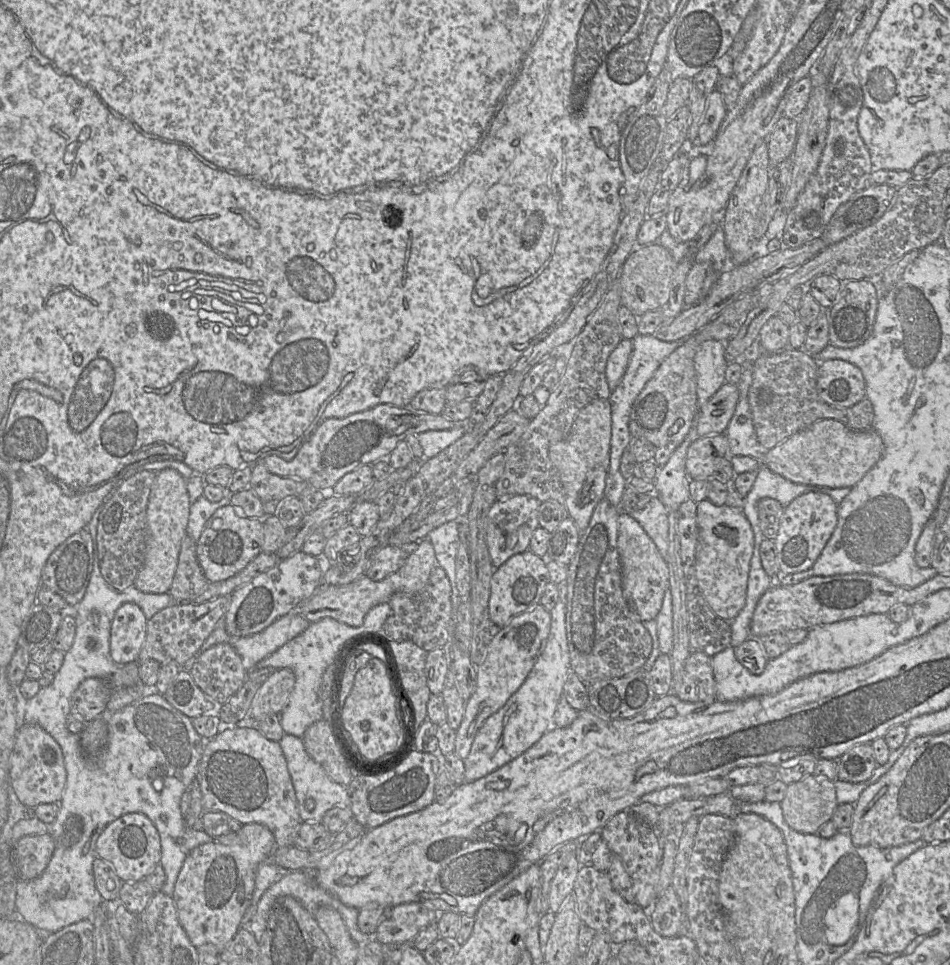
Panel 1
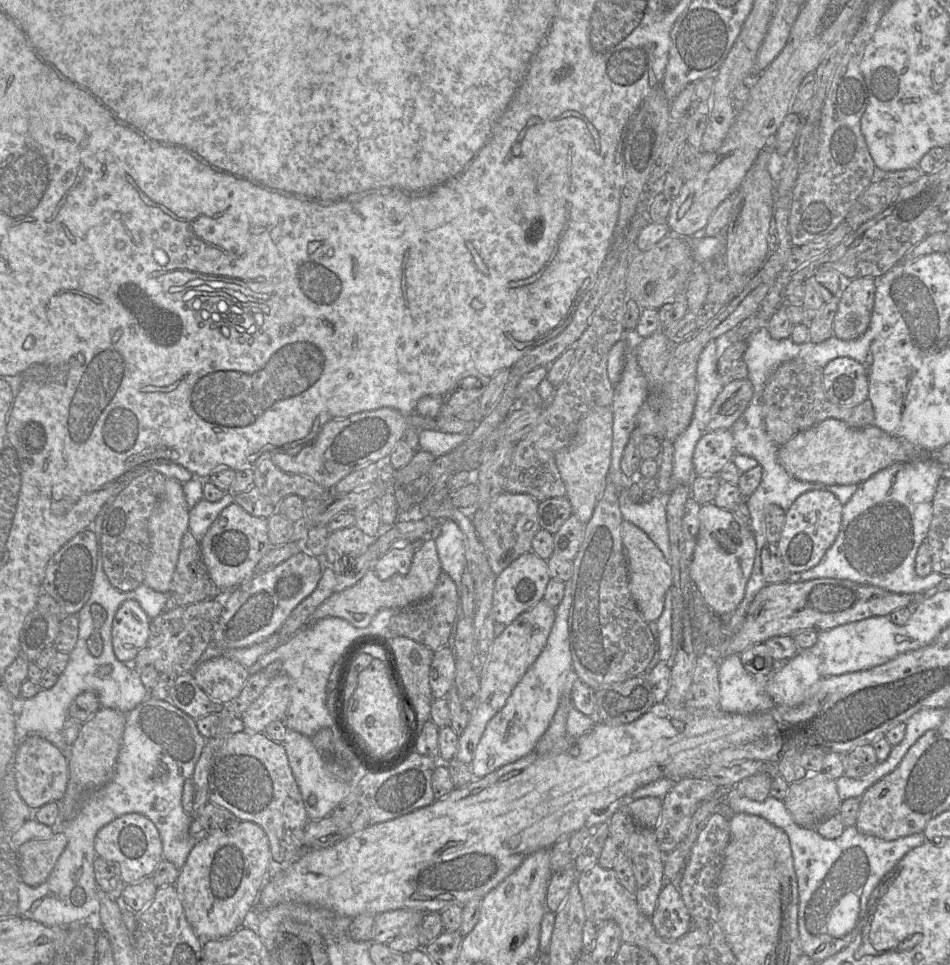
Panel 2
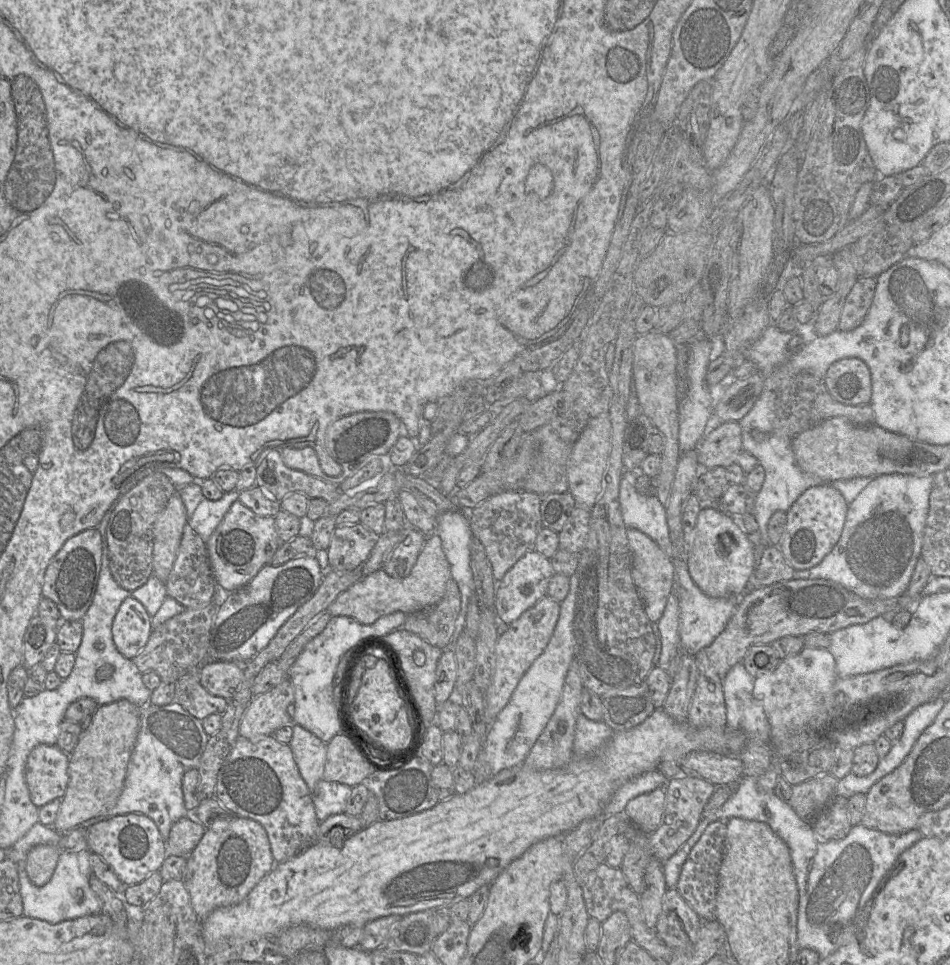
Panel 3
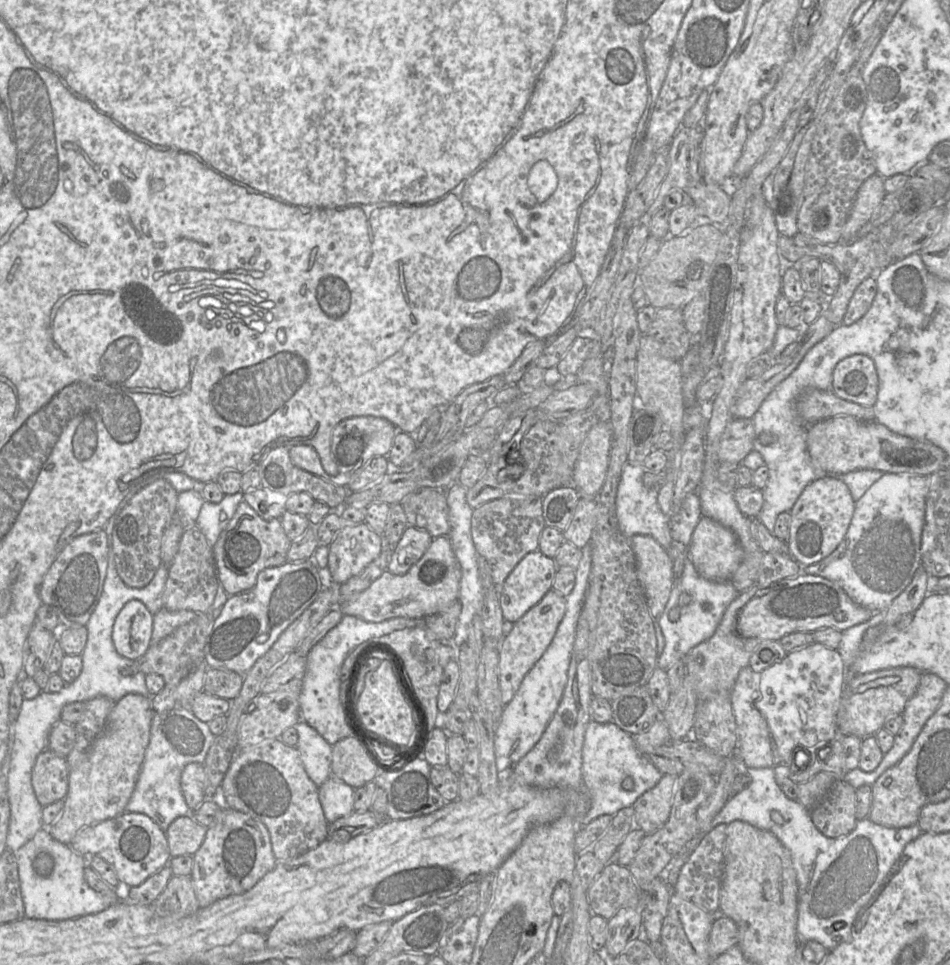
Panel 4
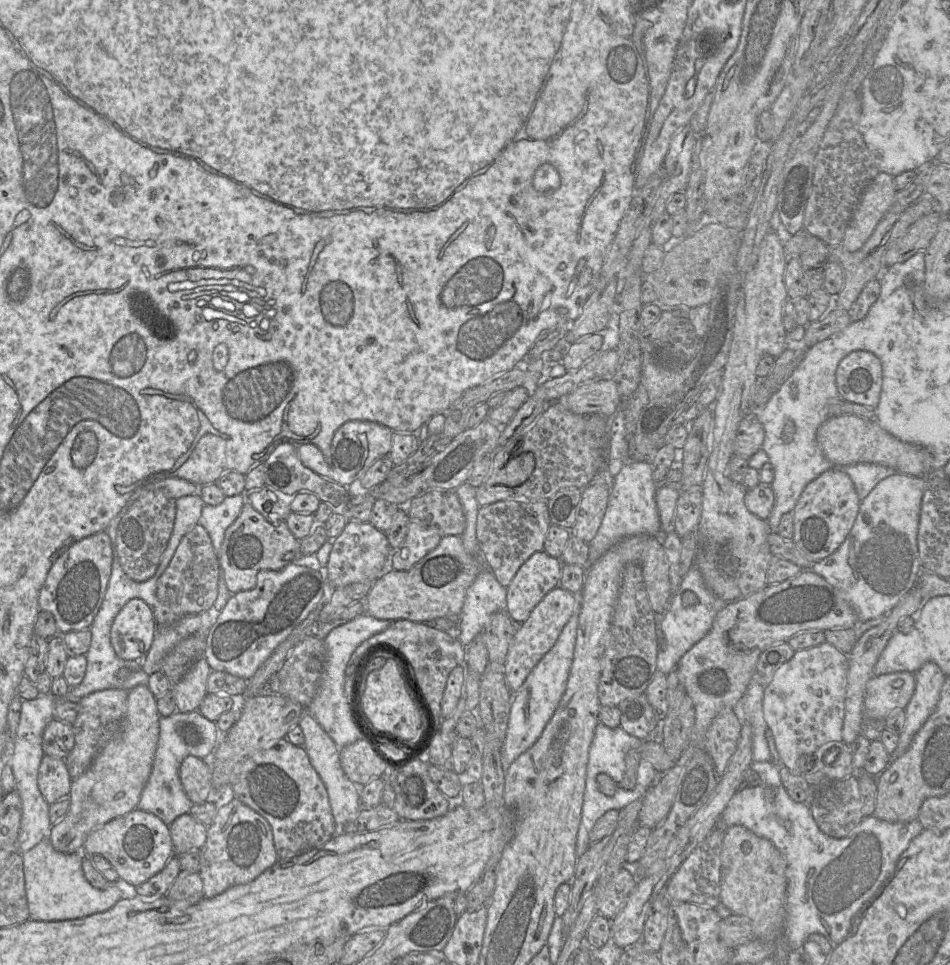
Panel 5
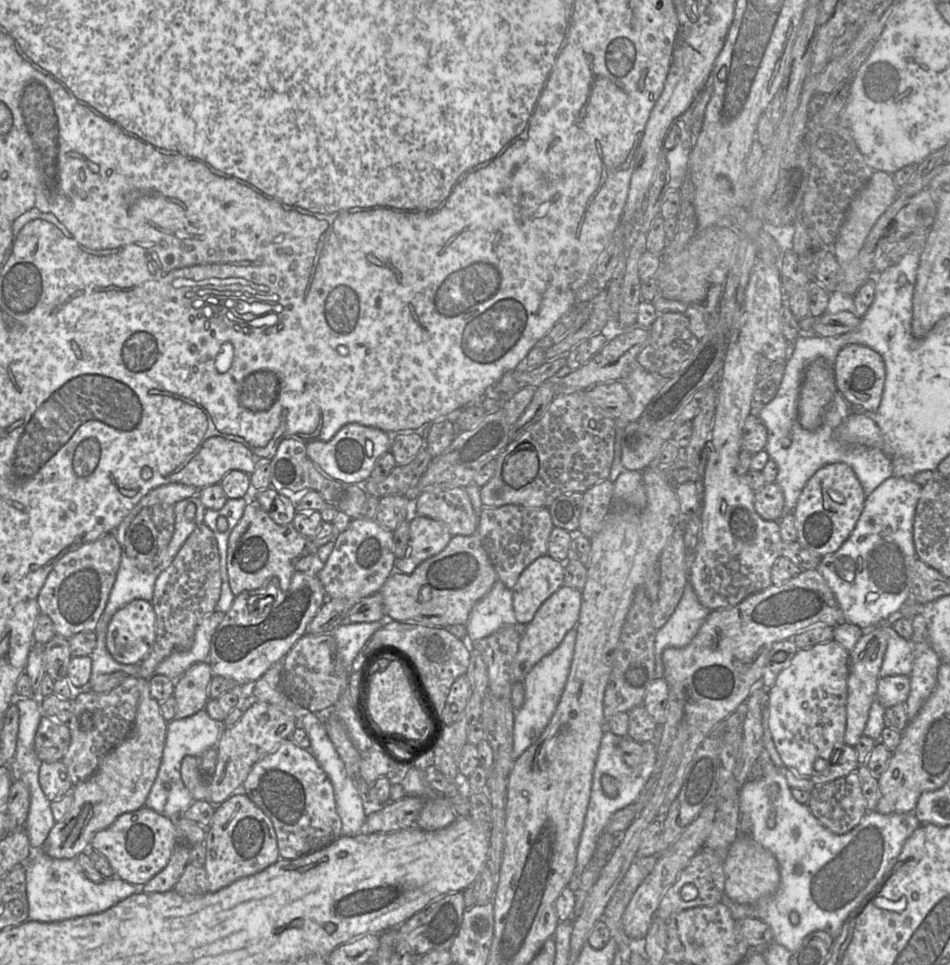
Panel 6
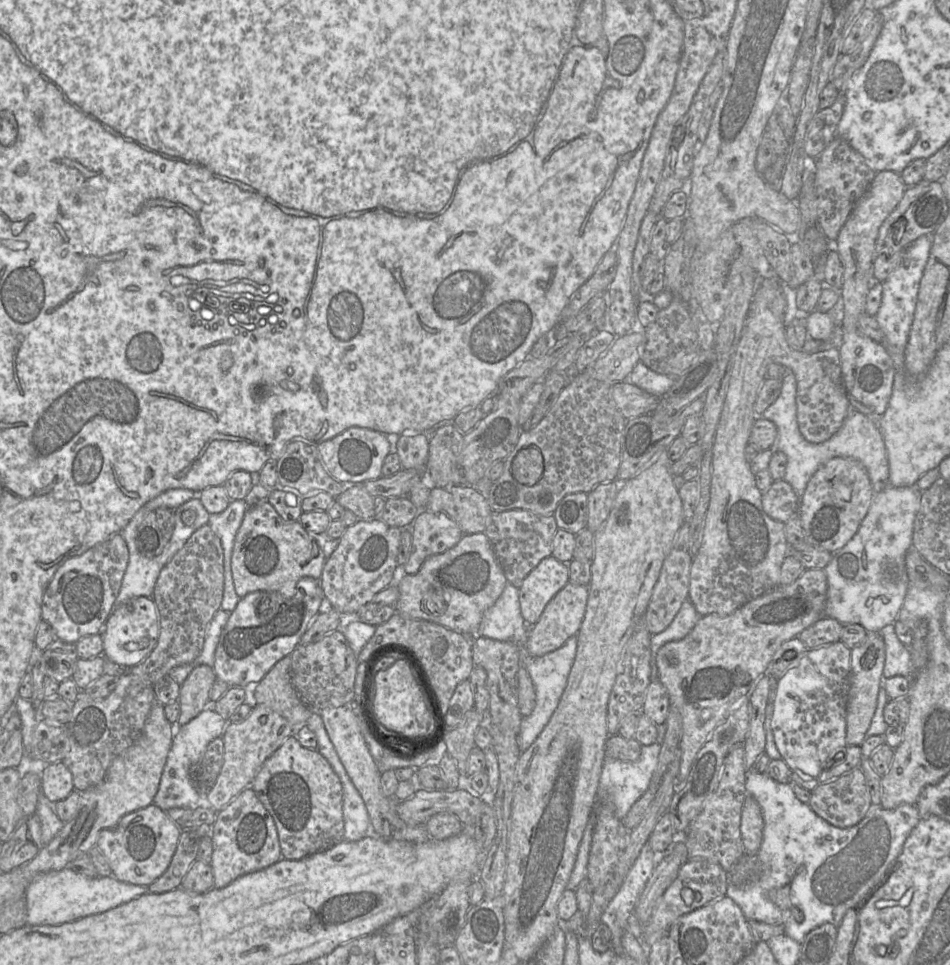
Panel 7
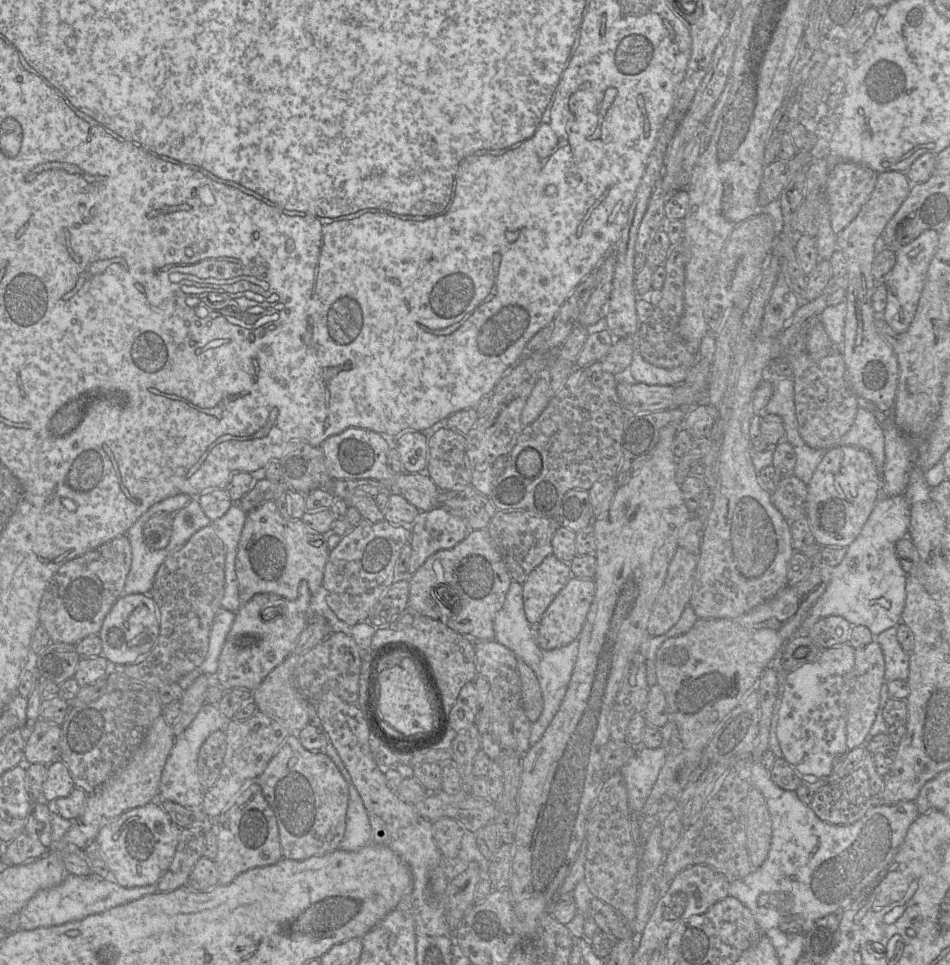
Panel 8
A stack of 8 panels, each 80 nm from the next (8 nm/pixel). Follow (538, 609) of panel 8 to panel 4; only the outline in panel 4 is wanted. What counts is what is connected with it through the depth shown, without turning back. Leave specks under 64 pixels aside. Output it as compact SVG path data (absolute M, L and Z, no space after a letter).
M540 550L528 553L512 570L499 587L499 603L505 620L517 622L533 606L552 589L555 575L558 571L553 558L545 556Z

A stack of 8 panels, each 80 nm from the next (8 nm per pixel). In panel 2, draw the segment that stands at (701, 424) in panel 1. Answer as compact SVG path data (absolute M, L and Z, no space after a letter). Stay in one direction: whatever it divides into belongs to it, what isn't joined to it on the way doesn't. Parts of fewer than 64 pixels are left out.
M748 378L730 379L720 392L708 415L708 430L731 429L748 407L753 385Z

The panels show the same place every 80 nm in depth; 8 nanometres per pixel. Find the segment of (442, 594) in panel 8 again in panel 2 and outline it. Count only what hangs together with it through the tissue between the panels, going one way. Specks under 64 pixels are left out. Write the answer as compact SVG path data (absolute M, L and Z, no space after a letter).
M426 539L421 548L415 552L407 574L380 580L375 571L370 569L354 586L333 594L320 604L313 612L311 619L317 621L326 617L338 617L348 621L356 628L366 628L379 611L402 609L428 597L434 590L441 573L436 543L433 539Z

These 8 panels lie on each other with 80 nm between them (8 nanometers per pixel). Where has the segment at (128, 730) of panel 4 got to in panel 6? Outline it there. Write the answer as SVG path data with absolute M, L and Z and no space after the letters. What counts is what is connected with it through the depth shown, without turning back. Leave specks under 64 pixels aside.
M139 679L139 690L139 705L130 734L102 759L91 777L75 785L69 793L73 796L69 812L55 823L39 850L49 857L77 858L89 850L96 832L109 827L119 816L145 806L161 764L168 722L161 713L160 702L152 696L149 679Z

